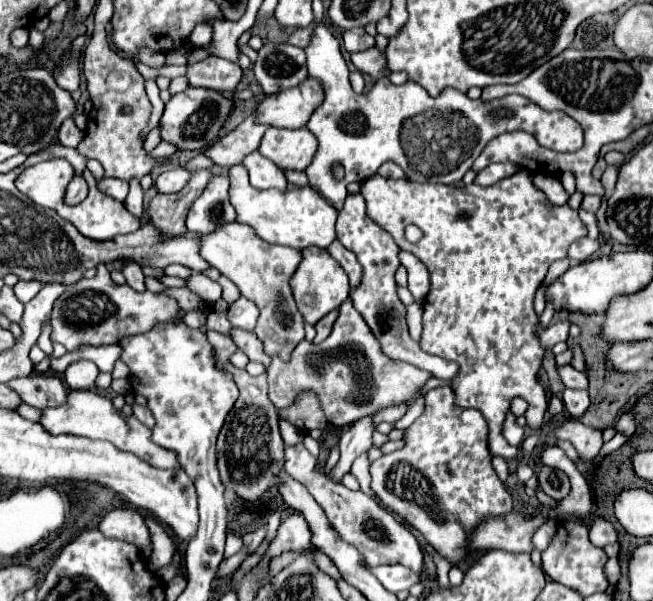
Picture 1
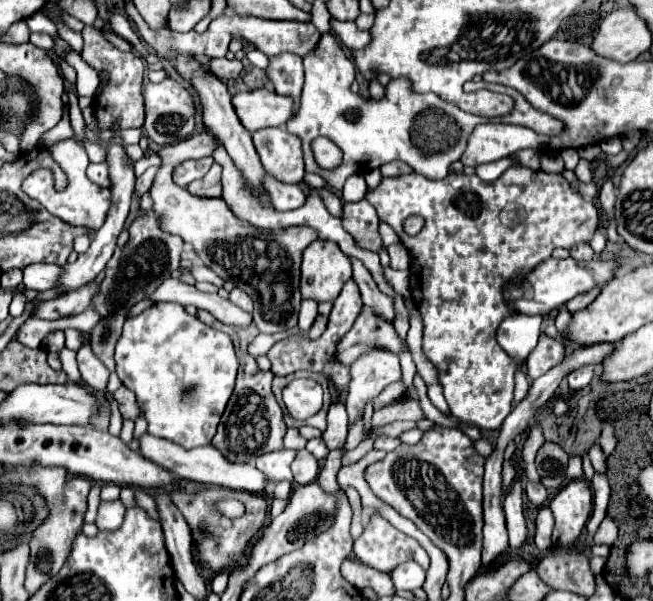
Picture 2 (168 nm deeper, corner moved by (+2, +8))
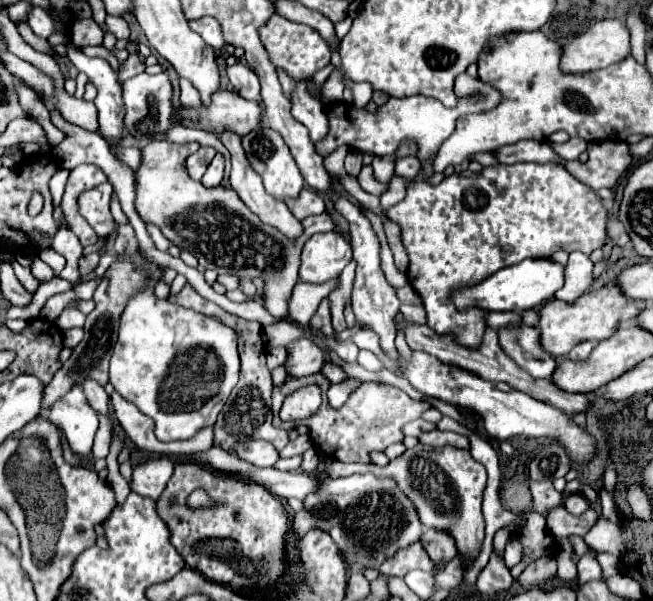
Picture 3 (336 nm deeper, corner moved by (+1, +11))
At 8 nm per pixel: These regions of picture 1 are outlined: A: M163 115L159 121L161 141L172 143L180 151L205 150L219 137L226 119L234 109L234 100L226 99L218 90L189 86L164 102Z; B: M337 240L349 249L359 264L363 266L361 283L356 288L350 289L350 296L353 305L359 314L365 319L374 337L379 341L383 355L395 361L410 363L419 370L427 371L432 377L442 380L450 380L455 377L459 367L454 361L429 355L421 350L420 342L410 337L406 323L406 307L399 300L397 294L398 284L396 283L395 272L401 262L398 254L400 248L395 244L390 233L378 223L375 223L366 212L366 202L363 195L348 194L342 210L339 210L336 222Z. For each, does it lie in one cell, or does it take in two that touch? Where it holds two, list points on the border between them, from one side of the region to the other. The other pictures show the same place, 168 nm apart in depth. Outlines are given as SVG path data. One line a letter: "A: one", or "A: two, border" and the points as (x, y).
A: one
B: one

